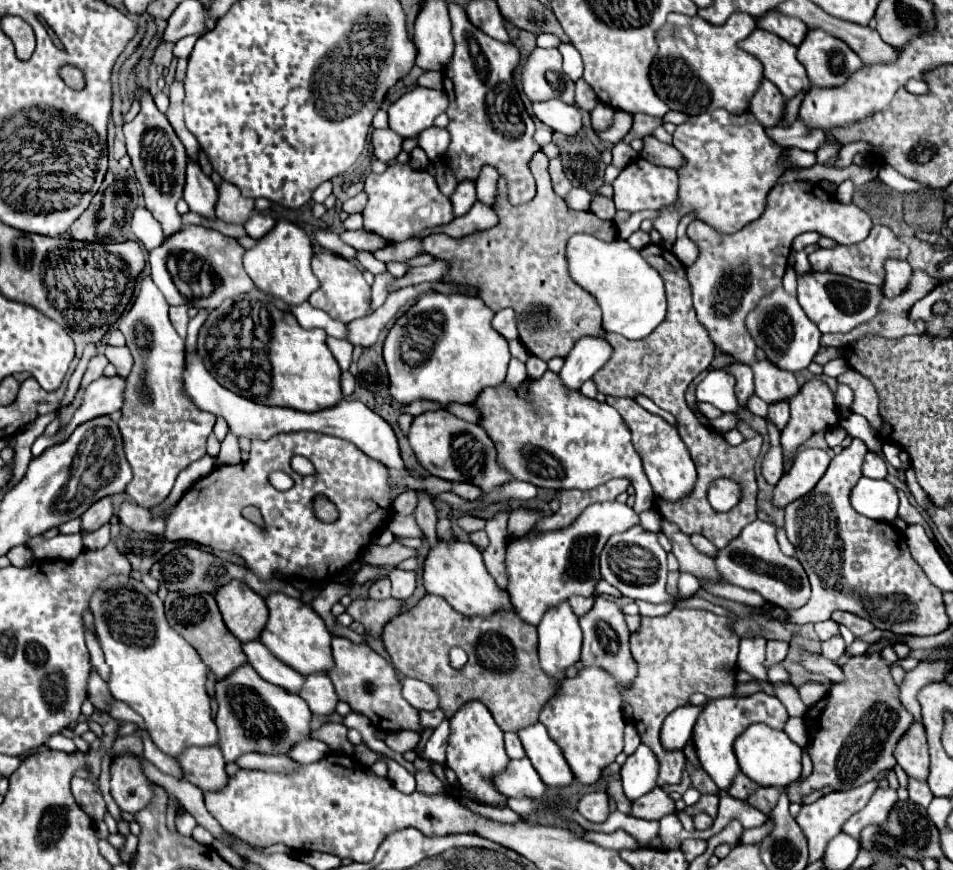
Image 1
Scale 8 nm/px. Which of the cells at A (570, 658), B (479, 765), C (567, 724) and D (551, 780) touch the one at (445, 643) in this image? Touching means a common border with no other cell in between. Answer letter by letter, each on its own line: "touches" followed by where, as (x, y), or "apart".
A: touches (539, 659)
B: touches (486, 709)
C: touches (546, 702)
D: touches (527, 725)

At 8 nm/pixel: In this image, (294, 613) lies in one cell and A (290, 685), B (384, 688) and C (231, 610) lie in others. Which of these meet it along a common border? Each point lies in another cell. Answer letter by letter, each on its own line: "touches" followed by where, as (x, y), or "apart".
A: touches (281, 659)
B: touches (331, 654)
C: touches (266, 618)

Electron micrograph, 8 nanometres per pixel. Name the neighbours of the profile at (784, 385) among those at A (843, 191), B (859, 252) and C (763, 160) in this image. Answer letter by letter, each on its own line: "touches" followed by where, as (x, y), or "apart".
A: touches (840, 201)
B: touches (858, 241)
C: touches (745, 225)

